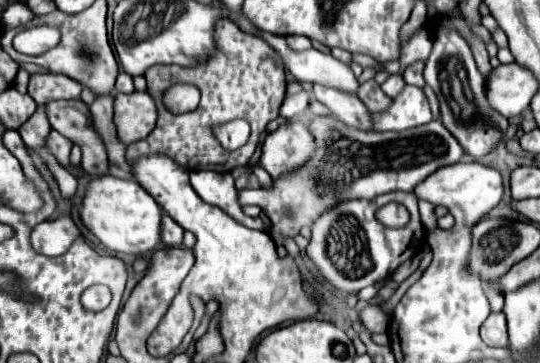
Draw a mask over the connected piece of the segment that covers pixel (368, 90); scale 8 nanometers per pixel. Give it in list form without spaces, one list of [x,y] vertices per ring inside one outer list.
[[[367,80],[359,86],[359,100],[367,106],[369,112],[385,112],[391,106],[391,98],[383,94],[375,80]]]

